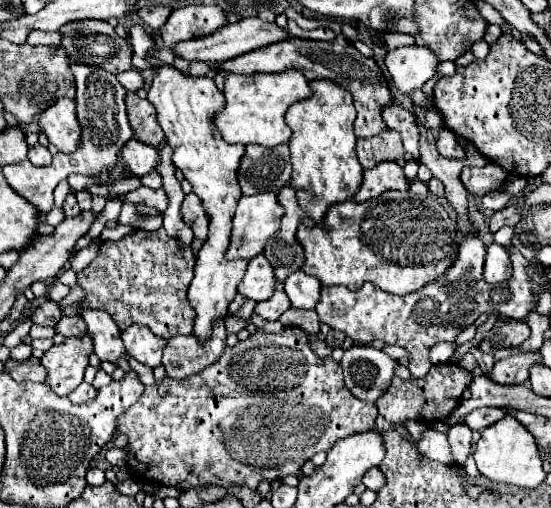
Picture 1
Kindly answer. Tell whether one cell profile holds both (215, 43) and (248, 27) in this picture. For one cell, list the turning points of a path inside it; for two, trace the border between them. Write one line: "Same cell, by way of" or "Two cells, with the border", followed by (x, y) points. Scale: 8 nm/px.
Same cell, by way of (231, 36)

